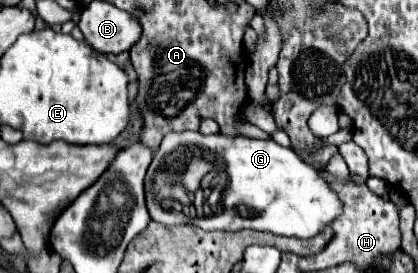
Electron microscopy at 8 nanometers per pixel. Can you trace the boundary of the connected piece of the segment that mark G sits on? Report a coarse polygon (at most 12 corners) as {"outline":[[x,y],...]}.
{"outline":[[167,133],[147,171],[177,145],[227,163],[223,213],[153,221],[203,231],[315,237],[339,213],[329,185],[273,139]]}

